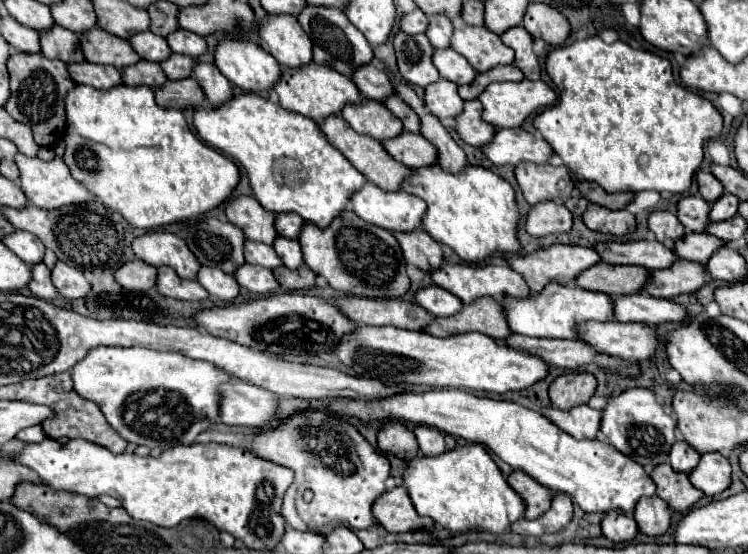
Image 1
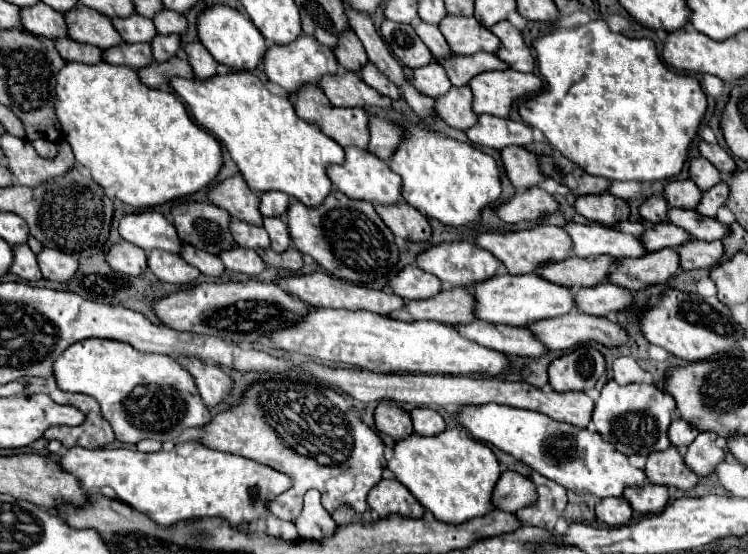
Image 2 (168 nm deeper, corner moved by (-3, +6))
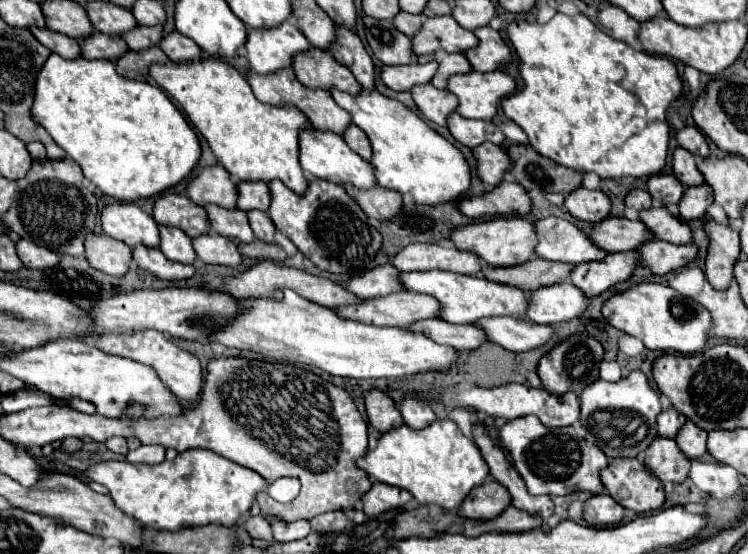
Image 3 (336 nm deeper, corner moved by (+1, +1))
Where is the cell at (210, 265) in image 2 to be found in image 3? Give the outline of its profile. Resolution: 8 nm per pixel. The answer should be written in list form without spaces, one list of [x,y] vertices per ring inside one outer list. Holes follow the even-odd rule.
[[[159,227],[159,231],[161,231],[161,251],[167,259],[173,259],[185,265],[195,265],[197,253],[193,249],[191,239],[181,229]]]

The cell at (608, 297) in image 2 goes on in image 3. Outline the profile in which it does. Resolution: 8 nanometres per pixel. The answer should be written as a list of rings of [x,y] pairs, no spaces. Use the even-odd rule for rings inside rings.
[[[563,281],[551,287],[543,287],[543,291],[531,293],[527,319],[541,325],[553,325],[577,319],[587,309],[589,297],[583,291],[577,291],[573,283]]]

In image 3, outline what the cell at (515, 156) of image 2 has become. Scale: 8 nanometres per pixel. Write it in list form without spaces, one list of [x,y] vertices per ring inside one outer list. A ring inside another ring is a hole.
[[[483,143],[481,147],[473,149],[475,157],[477,157],[477,173],[481,177],[481,181],[489,187],[497,187],[503,183],[503,177],[509,173],[509,169],[513,167],[513,161],[509,161],[511,157],[507,155],[507,151],[499,145],[493,143]]]

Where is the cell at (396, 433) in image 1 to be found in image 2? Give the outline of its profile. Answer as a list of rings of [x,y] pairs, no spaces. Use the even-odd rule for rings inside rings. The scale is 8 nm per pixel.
[[[381,402],[375,408],[375,426],[381,434],[391,436],[393,440],[403,440],[413,432],[411,416],[397,404]]]

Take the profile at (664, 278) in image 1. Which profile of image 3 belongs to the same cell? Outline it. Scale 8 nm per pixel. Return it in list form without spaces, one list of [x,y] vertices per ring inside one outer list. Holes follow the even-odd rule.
[[[637,251],[609,253],[603,261],[579,263],[571,273],[571,283],[589,297],[595,297],[609,291],[609,287],[629,281],[639,267],[641,255]]]

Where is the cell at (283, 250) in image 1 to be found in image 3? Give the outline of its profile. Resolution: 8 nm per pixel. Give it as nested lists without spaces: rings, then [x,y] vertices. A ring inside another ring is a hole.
[[[249,211],[249,225],[255,233],[257,239],[265,241],[265,243],[275,243],[275,225],[273,221],[263,213],[263,211]]]

